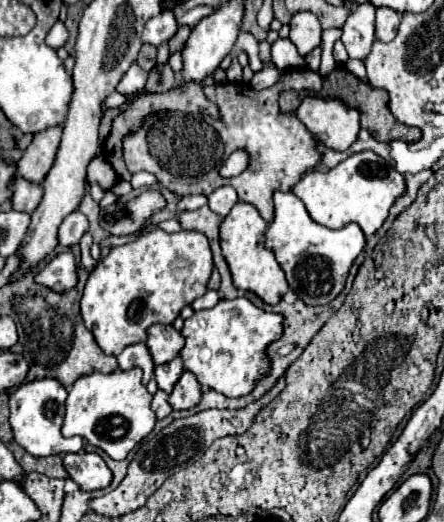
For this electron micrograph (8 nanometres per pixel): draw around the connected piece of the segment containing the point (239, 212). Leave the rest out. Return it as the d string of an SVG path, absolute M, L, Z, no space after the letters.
M237 203L231 209L231 213L223 219L219 237L221 237L223 257L233 275L233 285L237 289L255 293L267 305L277 305L281 301L281 297L287 293L289 285L285 281L285 275L283 275L279 263L275 261L275 255L269 249L265 249L265 237L263 237L265 227L267 227L267 221L259 215L259 211L253 205Z

